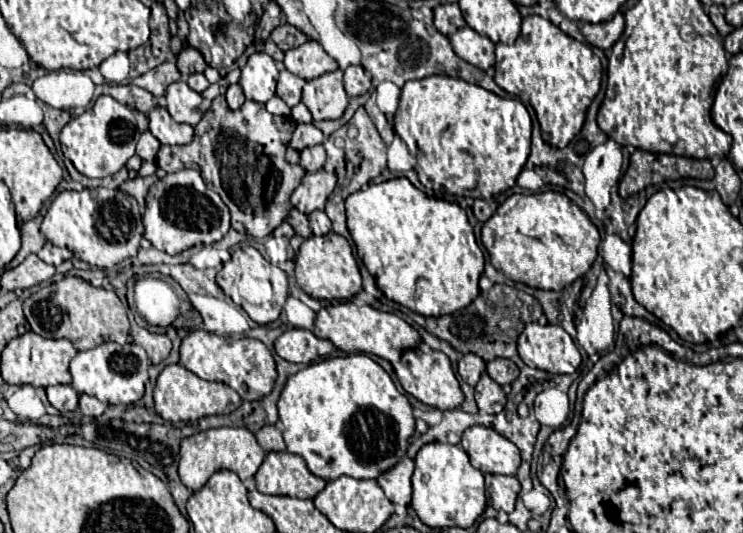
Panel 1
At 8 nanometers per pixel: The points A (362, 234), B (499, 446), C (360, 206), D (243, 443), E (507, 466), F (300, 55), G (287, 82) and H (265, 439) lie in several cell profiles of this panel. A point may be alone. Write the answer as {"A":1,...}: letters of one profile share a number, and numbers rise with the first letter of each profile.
{"A":1,"B":2,"C":1,"D":3,"E":2,"F":4,"G":5,"H":6}

